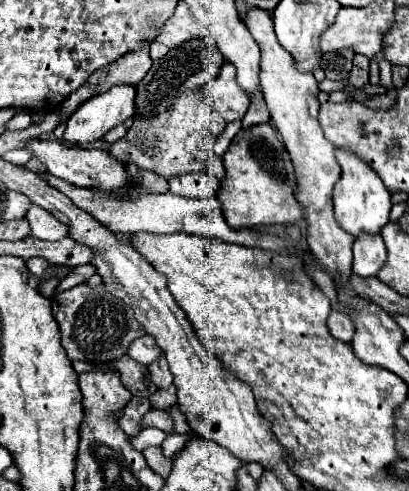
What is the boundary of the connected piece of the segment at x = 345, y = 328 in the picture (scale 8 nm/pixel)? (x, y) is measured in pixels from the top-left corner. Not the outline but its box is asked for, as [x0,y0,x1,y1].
[327,311,355,341]

